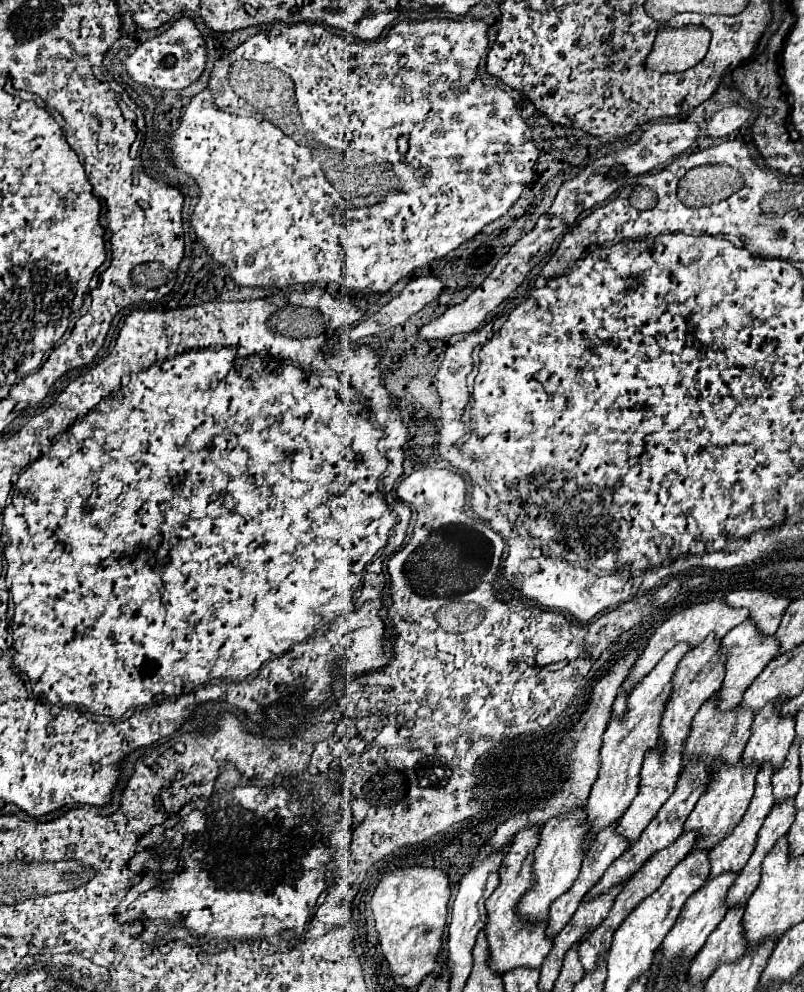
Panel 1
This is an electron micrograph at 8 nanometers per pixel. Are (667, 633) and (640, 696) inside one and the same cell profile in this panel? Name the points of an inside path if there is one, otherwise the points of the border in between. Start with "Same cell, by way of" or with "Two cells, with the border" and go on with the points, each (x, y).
Two cells, with the border (627, 692), (632, 690), (641, 679), (644, 679), (653, 671), (657, 663), (665, 656), (665, 653), (675, 647), (677, 643), (690, 643), (692, 647)

